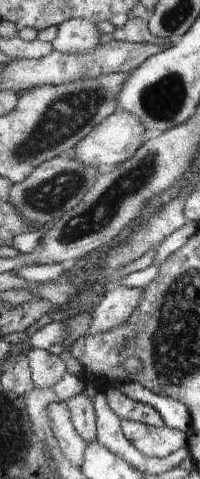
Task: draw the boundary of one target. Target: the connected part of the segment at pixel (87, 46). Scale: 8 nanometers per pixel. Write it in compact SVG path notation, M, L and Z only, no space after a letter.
M71 18L58 25L58 36L51 42L52 48L62 54L96 53L100 46L101 32L98 25L88 20Z

